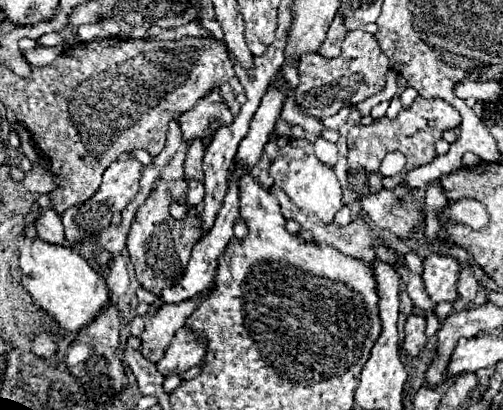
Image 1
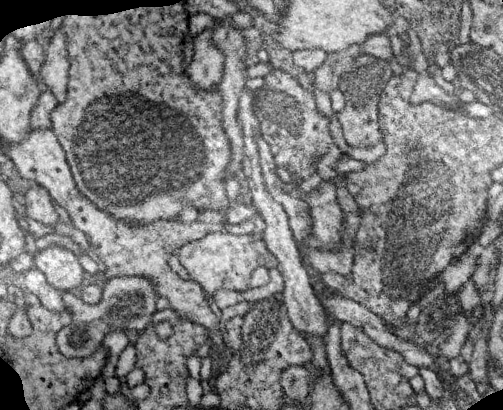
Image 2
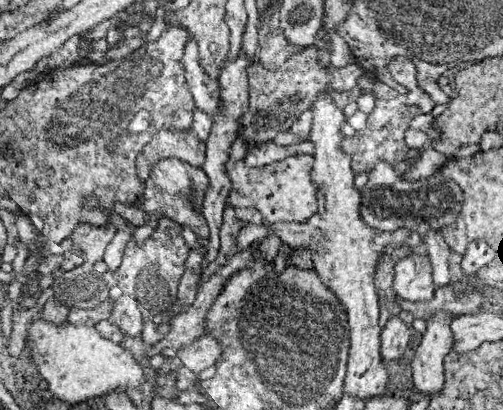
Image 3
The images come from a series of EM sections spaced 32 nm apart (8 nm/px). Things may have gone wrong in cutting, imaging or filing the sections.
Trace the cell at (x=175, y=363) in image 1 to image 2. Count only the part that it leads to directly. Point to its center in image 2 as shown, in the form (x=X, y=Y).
(x=205, y=68)

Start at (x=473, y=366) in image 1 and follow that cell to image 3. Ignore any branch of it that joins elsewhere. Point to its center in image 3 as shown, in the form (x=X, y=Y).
(x=471, y=330)

